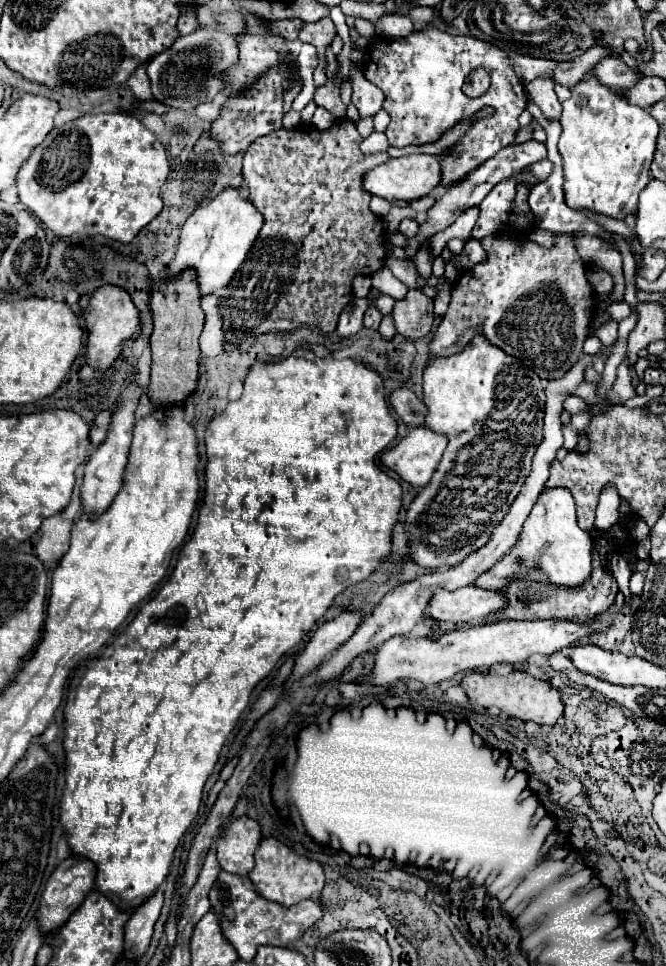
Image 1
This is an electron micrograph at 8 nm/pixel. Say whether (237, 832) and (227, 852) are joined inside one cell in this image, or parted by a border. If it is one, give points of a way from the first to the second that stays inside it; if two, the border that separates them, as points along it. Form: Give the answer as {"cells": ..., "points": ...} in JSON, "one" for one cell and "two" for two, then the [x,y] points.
{"cells":"one","points":[[231,843]]}

